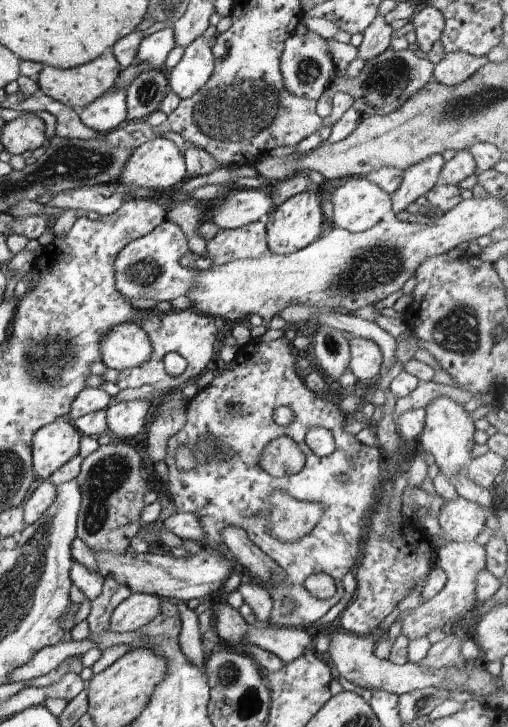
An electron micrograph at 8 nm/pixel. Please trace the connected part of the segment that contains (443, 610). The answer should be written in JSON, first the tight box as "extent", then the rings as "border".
{"extent":[396,541,486,639],"border":[[[463,541],[460,543],[450,542],[437,549],[435,567],[441,568],[446,573],[446,586],[439,590],[436,598],[420,604],[418,608],[402,612],[396,619],[396,623],[402,628],[402,633],[409,639],[426,637],[430,630],[448,631],[456,622],[460,622],[466,614],[474,612],[477,603],[476,578],[481,570],[485,569],[486,552],[484,546],[474,541]]]}

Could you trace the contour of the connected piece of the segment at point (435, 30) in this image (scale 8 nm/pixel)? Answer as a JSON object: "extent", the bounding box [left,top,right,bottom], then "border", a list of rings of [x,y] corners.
{"extent":[410,5,445,53],"border":[[[423,5],[410,21],[414,25],[417,45],[424,53],[428,53],[436,41],[441,40],[445,19],[436,8]]]}

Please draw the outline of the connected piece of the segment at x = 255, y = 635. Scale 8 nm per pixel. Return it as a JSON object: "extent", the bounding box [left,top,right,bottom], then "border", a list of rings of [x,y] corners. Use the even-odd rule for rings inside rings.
{"extent":[245,624,315,665],"border":[[[271,624],[262,629],[248,626],[245,642],[274,654],[284,665],[291,664],[300,656],[315,652],[315,632],[310,629],[276,627]]]}

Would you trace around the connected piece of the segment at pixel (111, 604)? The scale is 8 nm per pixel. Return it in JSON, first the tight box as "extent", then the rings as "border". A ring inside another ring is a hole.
{"extent":[87,575,132,635],"border":[[[111,575],[106,577],[103,592],[92,601],[92,610],[87,618],[90,633],[100,635],[109,631],[109,621],[114,610],[132,594],[125,585],[120,585]]]}

